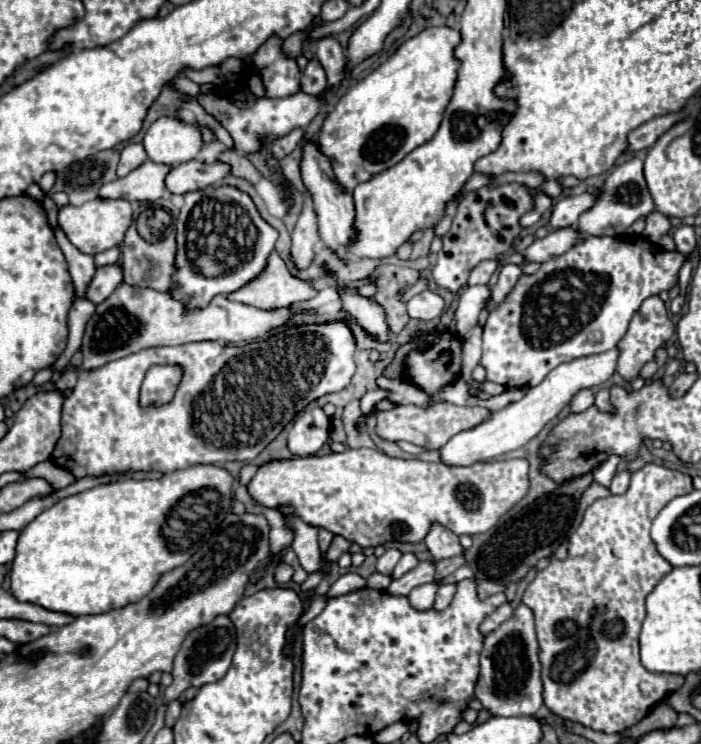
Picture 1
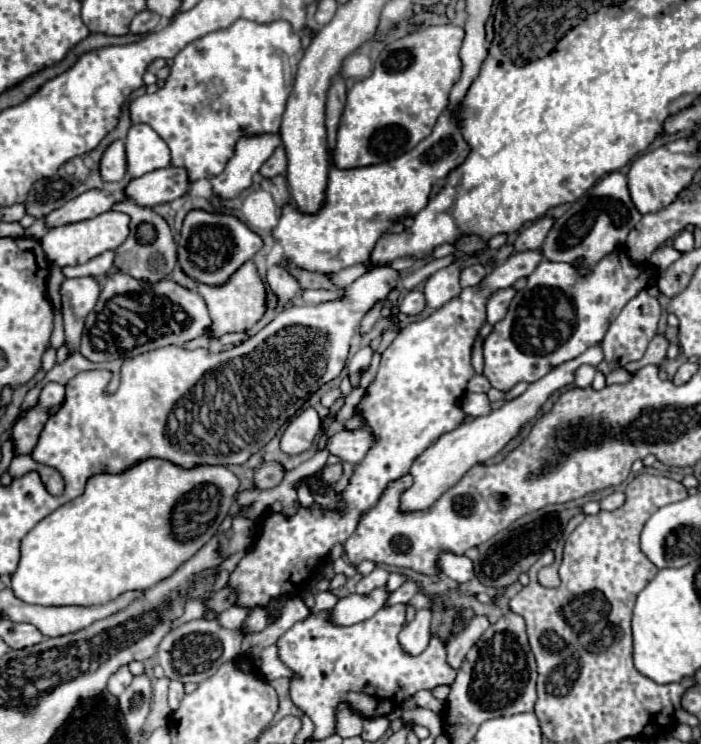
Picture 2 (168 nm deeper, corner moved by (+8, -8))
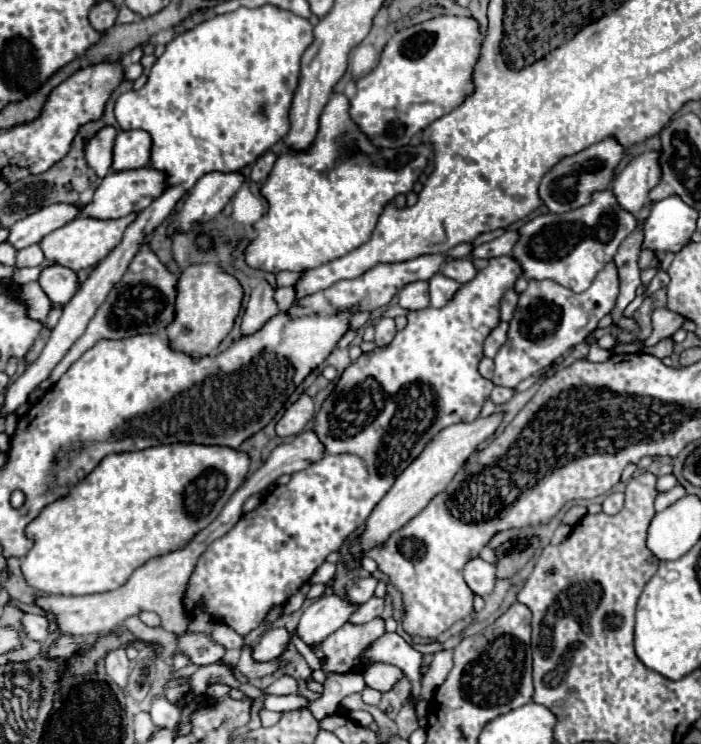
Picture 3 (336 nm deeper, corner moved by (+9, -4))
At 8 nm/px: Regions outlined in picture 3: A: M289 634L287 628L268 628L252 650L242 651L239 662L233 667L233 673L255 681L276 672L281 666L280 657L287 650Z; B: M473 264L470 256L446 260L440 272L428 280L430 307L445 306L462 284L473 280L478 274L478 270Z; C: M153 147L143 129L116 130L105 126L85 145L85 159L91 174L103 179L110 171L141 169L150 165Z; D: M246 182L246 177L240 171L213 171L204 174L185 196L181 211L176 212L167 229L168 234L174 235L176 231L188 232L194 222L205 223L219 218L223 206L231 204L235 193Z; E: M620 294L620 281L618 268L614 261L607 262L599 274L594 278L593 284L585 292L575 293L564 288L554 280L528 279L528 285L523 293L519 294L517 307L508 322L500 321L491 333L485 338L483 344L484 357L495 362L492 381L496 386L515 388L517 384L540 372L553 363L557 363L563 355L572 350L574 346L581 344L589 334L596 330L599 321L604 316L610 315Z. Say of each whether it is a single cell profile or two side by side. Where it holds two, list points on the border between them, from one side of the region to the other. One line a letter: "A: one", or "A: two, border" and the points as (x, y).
A: two, border (252, 650), (250, 655), (255, 660), (266, 661), (279, 658)
B: two, border (440, 272), (451, 278), (461, 284)
C: two, border (118, 131), (112, 145), (112, 170)
D: one
E: two, border (508, 322), (505, 340), (493, 358)

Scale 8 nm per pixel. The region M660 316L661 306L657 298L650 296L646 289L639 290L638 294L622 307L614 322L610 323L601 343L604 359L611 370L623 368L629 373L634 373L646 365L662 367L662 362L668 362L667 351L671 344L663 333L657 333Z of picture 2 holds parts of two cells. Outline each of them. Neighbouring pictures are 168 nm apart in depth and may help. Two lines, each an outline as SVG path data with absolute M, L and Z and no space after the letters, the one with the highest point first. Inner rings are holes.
M639 290L638 294L629 300L622 307L614 322L610 323L608 331L602 339L602 348L604 359L609 364L611 370L617 370L623 367L623 363L636 361L642 358L643 354L648 349L648 345L657 335L659 320L661 316L661 306L657 298L650 296L647 290Z
M657 333L656 337L653 338L650 345L648 345L648 349L642 358L623 363L622 368L629 373L634 373L640 370L640 368L650 364L654 364L656 367L662 367L662 362L668 362L667 351L670 346L671 344L668 338L666 338L663 333Z

